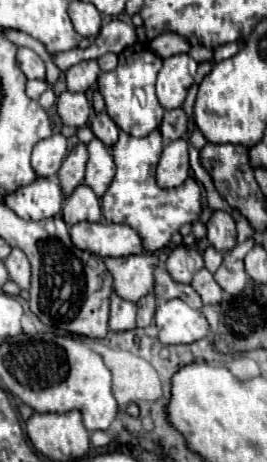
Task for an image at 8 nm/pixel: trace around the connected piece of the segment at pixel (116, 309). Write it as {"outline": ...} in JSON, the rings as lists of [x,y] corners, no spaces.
{"outline":[[[115,292],[111,294],[111,312],[109,312],[109,328],[111,330],[133,330],[135,328],[137,306],[129,300],[123,300]]]}

